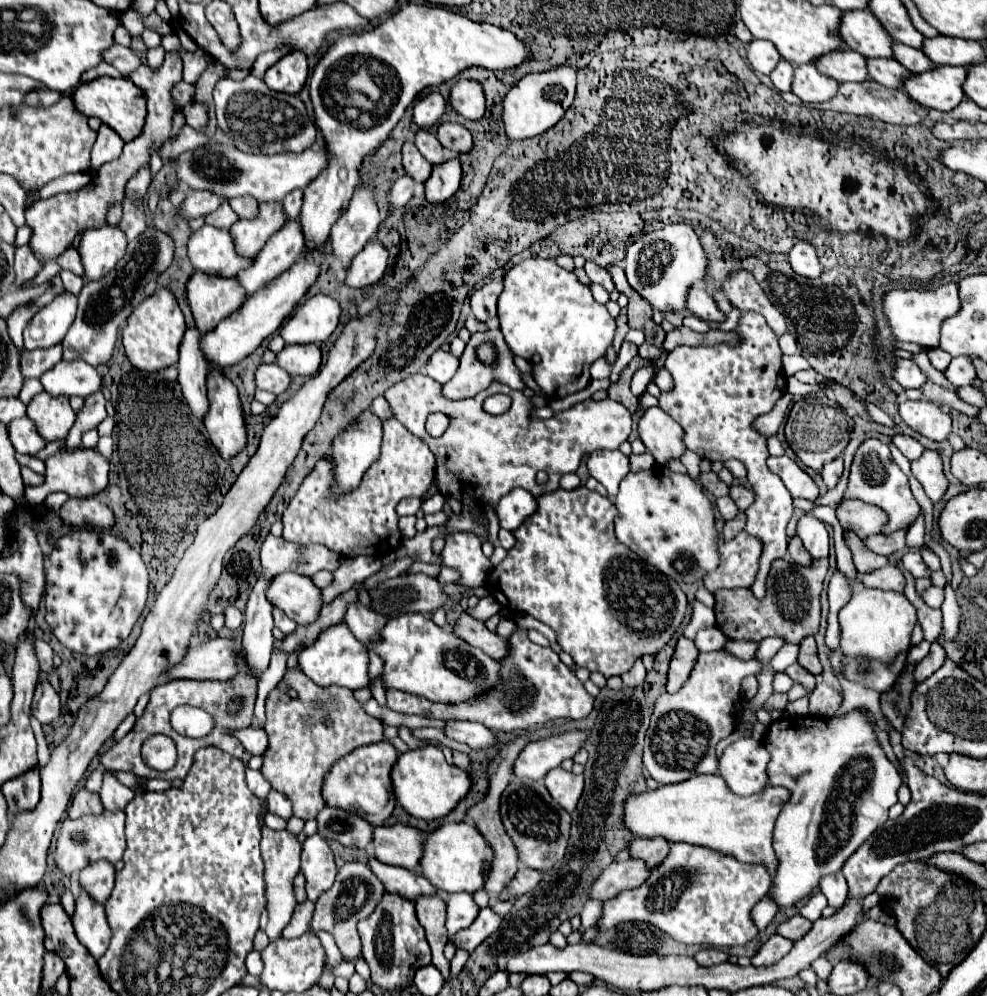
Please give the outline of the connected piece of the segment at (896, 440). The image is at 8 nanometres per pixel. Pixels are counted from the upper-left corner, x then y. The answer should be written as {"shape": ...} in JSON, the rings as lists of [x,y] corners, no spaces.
{"shape":[[[897,434],[897,436],[893,436],[893,444],[901,450],[901,454],[907,458],[907,460],[915,460],[915,458],[919,458],[921,454],[923,454],[923,446],[915,440],[915,438],[909,438],[909,436],[901,436],[901,434]]]}

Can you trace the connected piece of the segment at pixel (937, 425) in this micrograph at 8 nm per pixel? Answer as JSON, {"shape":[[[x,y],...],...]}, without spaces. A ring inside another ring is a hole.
{"shape":[[[907,400],[899,406],[899,414],[907,426],[931,440],[941,442],[951,434],[951,416],[933,402]]]}

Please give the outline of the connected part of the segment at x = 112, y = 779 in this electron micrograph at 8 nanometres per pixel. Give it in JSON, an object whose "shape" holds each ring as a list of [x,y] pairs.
{"shape":[[[105,771],[103,773],[103,782],[99,796],[103,806],[107,810],[113,810],[113,812],[123,810],[129,804],[129,800],[133,798],[131,789],[117,782],[119,781],[111,772]]]}

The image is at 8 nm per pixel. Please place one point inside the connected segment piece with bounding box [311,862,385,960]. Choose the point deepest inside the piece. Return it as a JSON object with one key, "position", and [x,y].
{"position":[356,892]}

